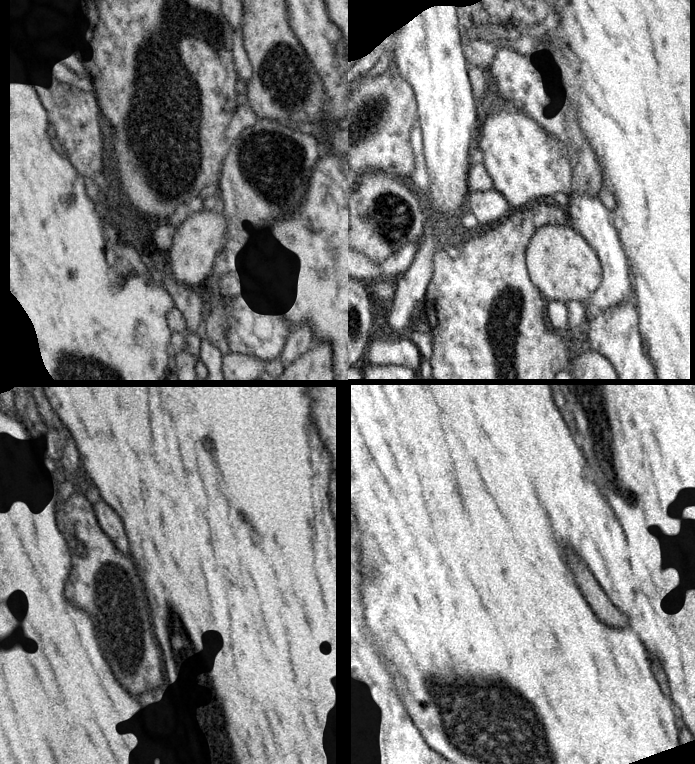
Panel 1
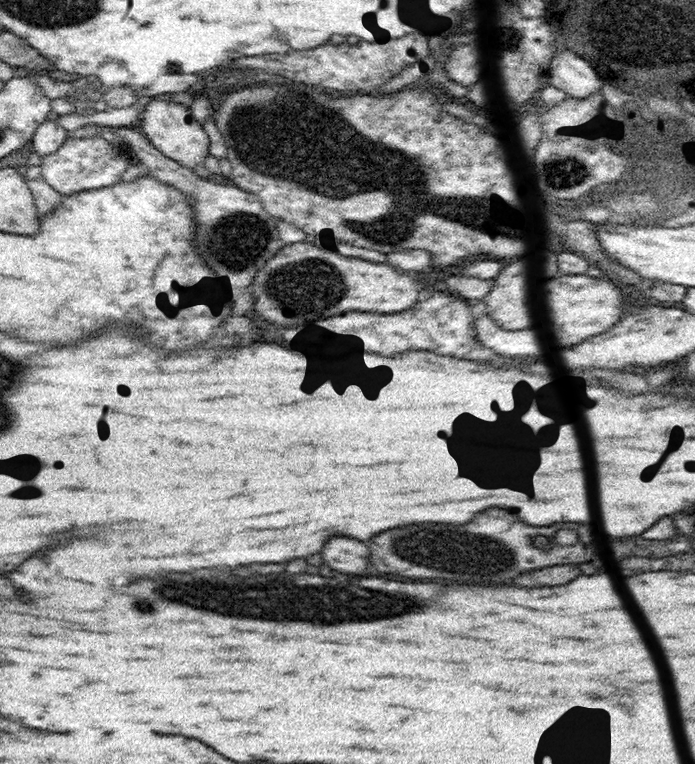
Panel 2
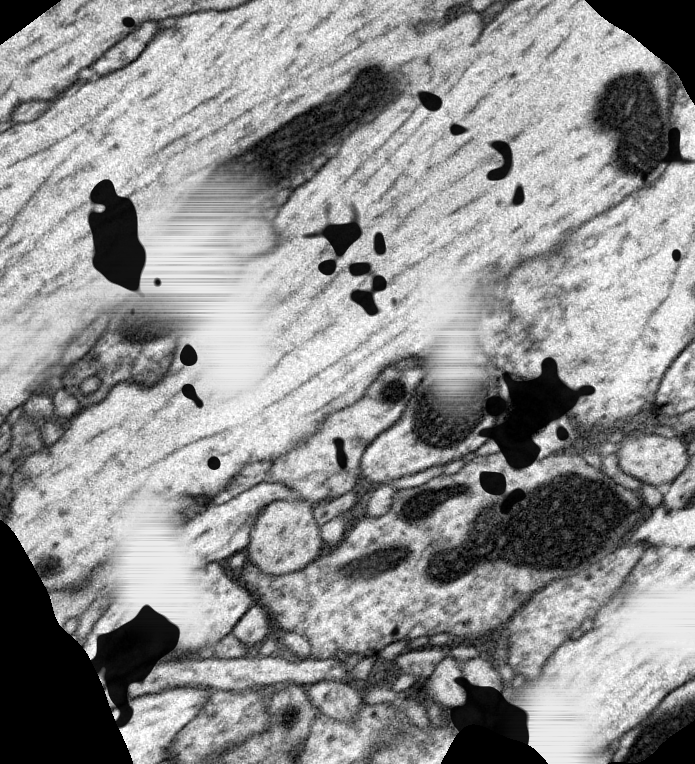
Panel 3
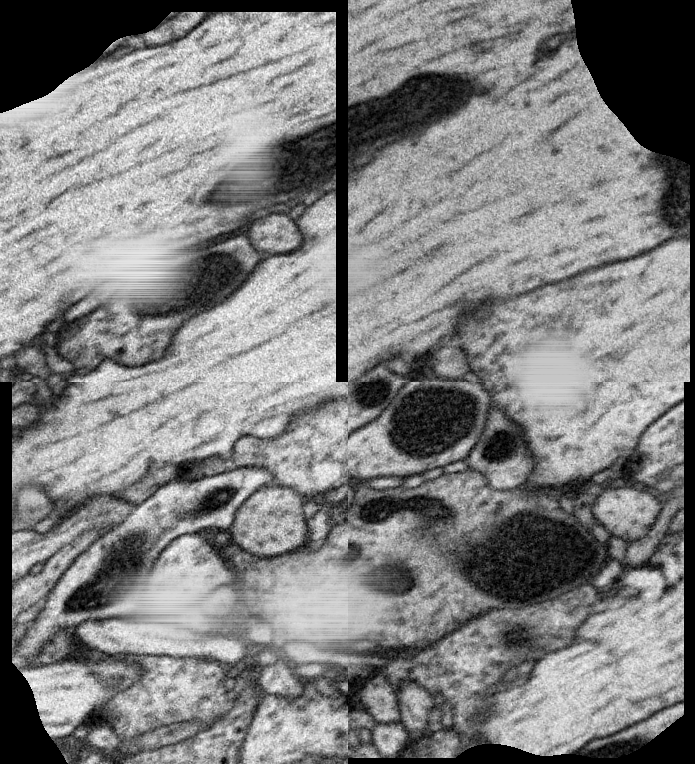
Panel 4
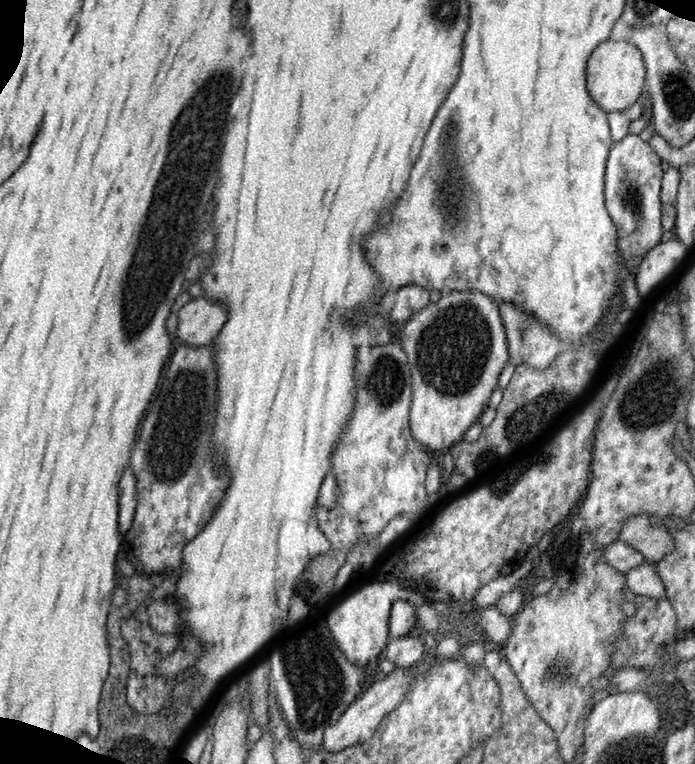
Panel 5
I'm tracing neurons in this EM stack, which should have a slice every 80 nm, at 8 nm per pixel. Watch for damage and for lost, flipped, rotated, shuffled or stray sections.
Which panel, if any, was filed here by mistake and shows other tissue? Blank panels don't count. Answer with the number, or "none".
none

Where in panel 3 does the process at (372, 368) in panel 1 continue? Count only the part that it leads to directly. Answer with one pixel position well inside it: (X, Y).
(445, 685)

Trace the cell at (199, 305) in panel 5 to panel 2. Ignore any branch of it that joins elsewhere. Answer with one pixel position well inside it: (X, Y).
(348, 556)

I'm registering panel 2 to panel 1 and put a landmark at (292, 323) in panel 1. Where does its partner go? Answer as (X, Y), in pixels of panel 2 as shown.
(73, 207)

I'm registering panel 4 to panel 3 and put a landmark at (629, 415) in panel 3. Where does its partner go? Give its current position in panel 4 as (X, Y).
(606, 460)

